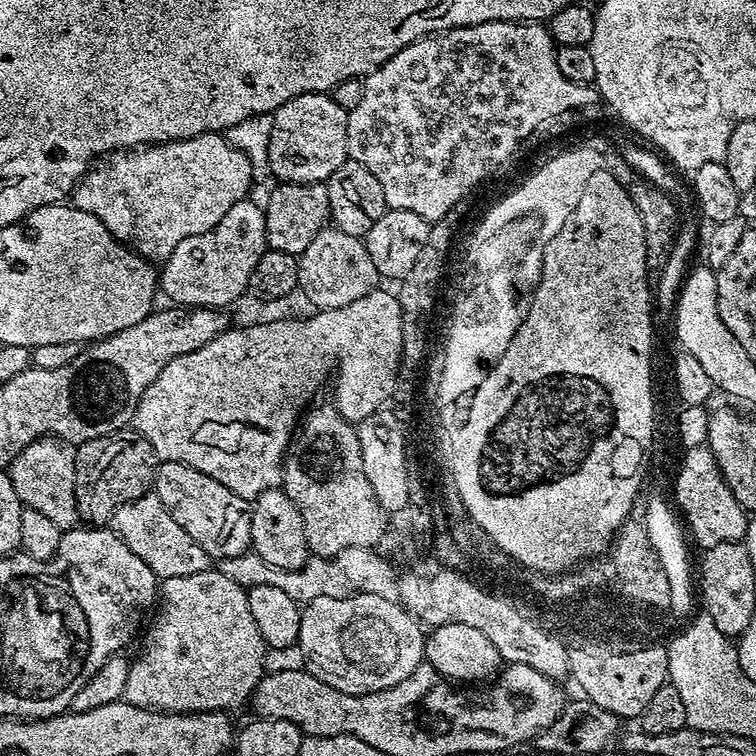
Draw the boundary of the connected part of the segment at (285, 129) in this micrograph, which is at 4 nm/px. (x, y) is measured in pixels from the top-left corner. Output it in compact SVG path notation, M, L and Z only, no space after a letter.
M323 92L290 98L271 113L268 171L282 184L319 184L326 182L348 154L348 113Z

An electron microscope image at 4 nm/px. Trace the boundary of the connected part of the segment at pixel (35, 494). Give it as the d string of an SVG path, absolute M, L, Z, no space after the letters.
M45 438L28 444L26 450L22 450L22 454L18 454L18 458L14 458L7 469L20 503L25 508L36 510L43 517L50 518L50 522L54 522L54 526L61 530L77 527L80 520L74 486L75 461L76 448L73 445L65 440Z

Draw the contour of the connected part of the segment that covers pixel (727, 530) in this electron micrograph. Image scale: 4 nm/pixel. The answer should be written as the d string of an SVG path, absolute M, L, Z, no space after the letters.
M708 447L690 448L683 453L682 459L679 461L679 469L674 476L674 490L675 486L675 507L678 509L679 515L682 517L694 544L694 539L696 539L697 549L703 550L714 546L722 546L722 542L738 544L743 541L748 529L749 513L744 511L744 508L738 502L738 498L734 498L730 486L724 481L724 475L718 470L718 462L714 458L714 454Z

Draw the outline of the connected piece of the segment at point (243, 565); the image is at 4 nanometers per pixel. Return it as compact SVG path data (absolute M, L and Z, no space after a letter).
M354 546L350 550L342 550L342 554L337 556L312 556L298 570L282 570L281 568L272 568L261 556L257 556L255 552L249 550L238 558L226 558L219 561L218 571L226 574L226 578L234 578L234 582L238 582L246 590L267 584L278 586L278 590L290 594L290 598L294 598L301 605L310 603L314 598L346 598L347 596L356 596L360 592L362 594L378 594L378 598L396 600L400 595L398 572L392 569L392 564L386 557L379 556L378 553L376 548Z

